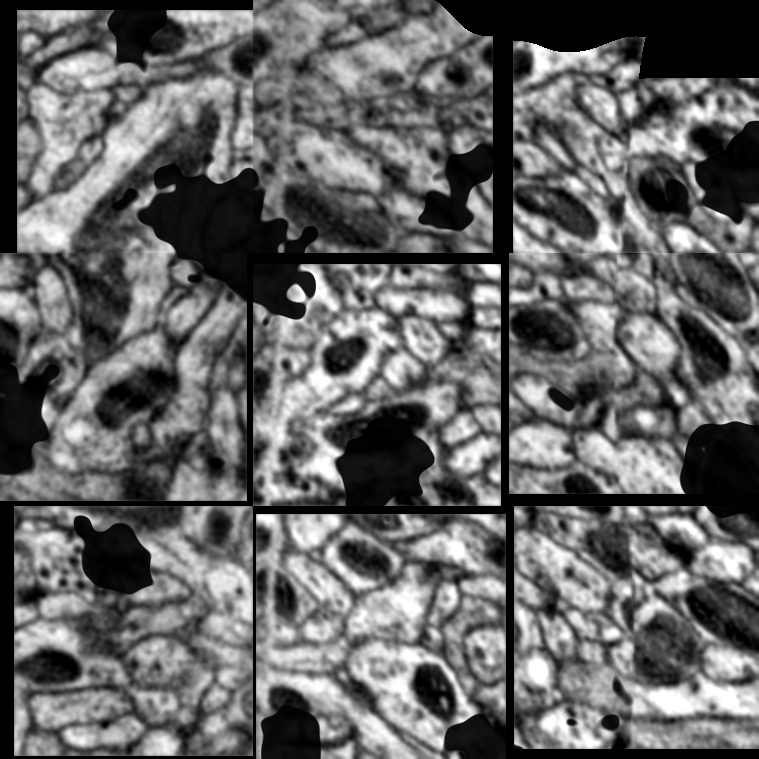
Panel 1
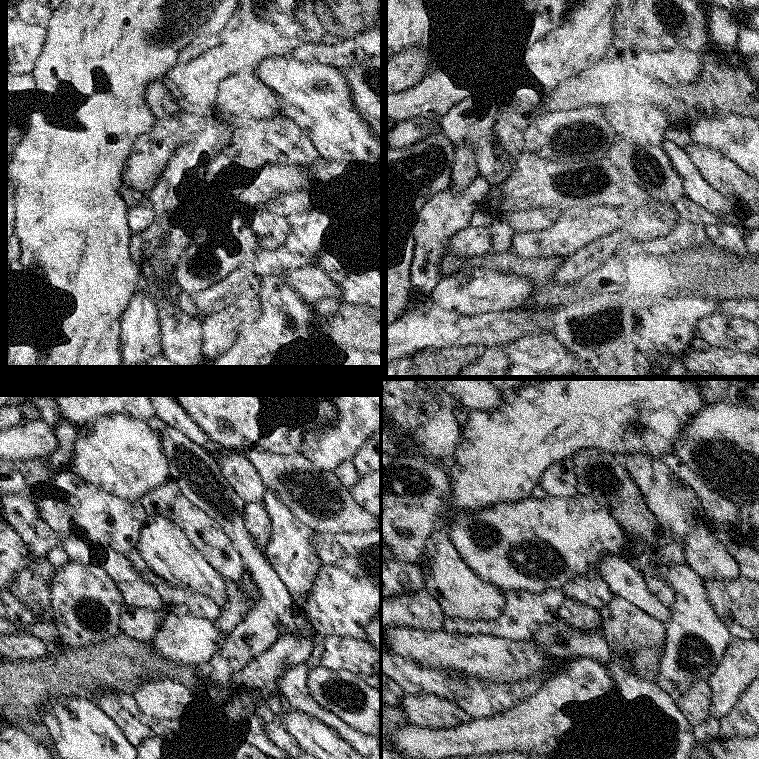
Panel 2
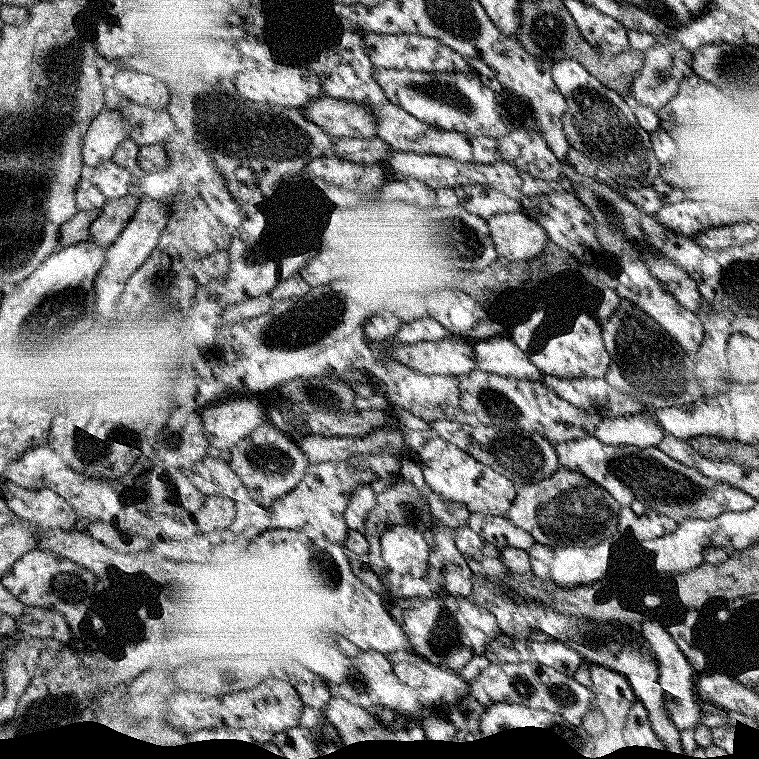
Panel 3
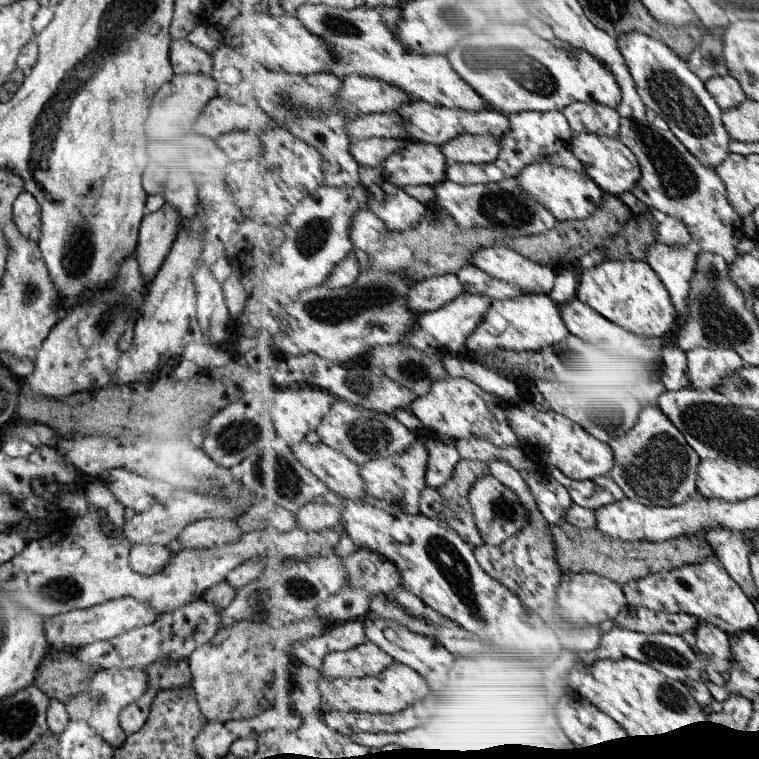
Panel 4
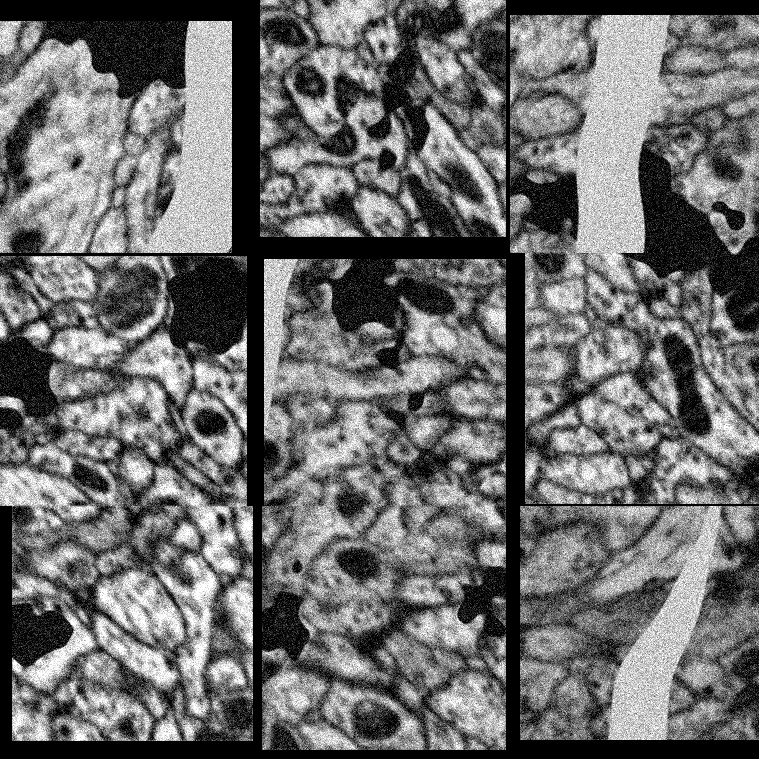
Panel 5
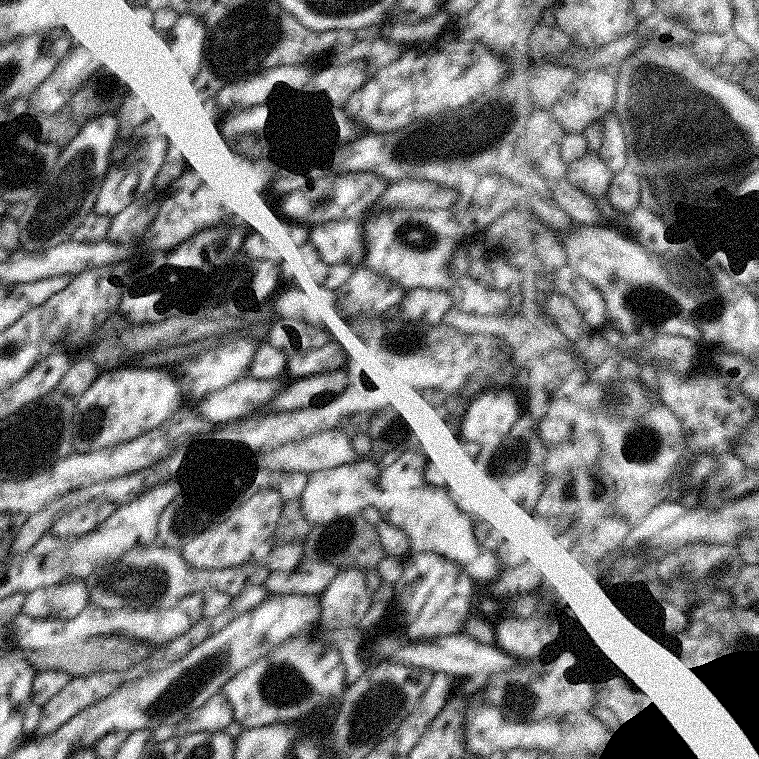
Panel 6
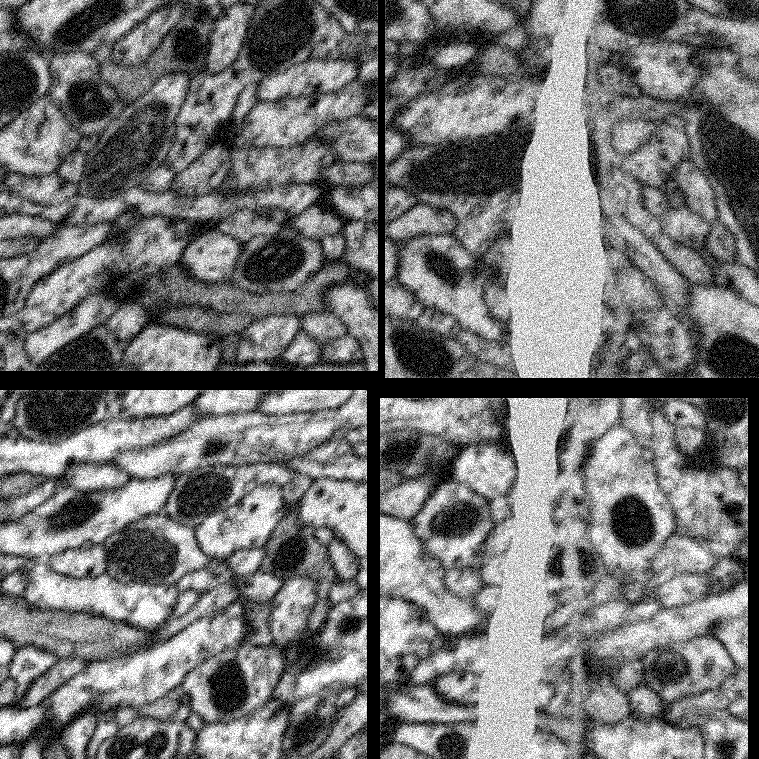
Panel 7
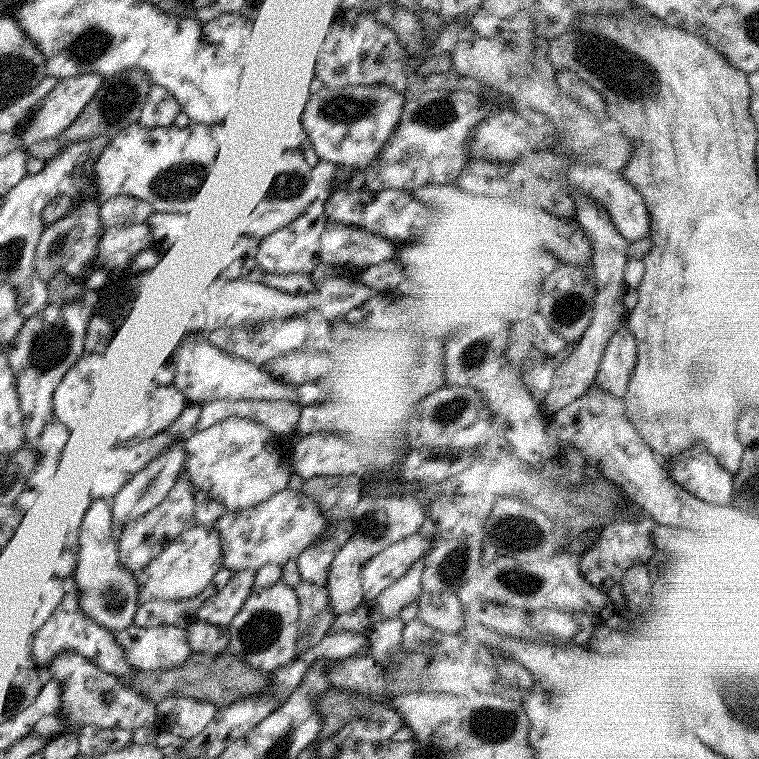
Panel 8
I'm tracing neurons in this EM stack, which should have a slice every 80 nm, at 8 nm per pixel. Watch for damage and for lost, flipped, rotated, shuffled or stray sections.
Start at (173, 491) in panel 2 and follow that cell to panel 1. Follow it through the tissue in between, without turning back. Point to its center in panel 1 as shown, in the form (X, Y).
(616, 551)

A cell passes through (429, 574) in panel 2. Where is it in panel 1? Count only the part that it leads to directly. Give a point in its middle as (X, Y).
(484, 295)

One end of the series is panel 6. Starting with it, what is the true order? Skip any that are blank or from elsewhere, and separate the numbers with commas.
6, 7, 3, 1, 4, 5, 8, 2

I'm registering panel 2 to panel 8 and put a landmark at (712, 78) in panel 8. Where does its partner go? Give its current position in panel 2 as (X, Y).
(85, 20)

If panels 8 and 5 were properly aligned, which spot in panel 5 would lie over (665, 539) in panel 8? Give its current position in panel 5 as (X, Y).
(556, 641)

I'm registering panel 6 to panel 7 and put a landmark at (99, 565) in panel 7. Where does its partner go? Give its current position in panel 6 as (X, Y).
(79, 600)

